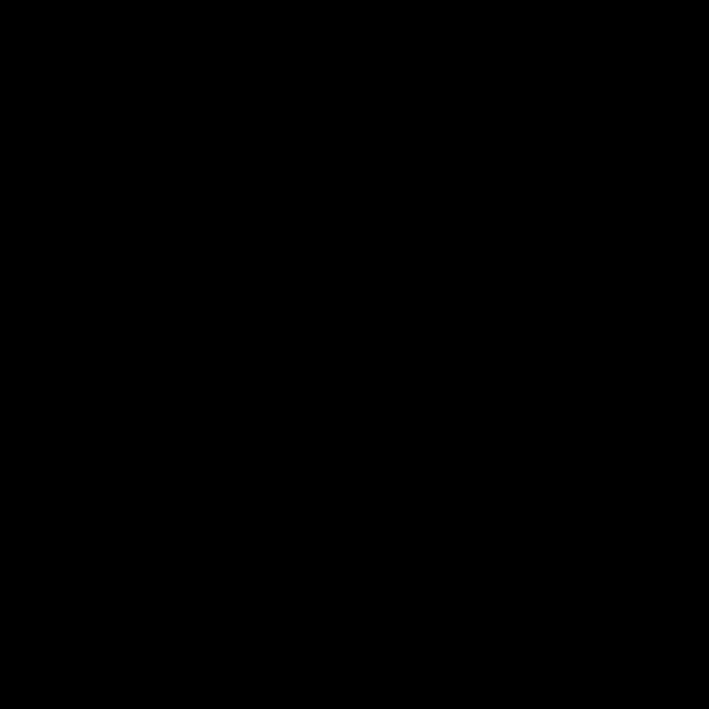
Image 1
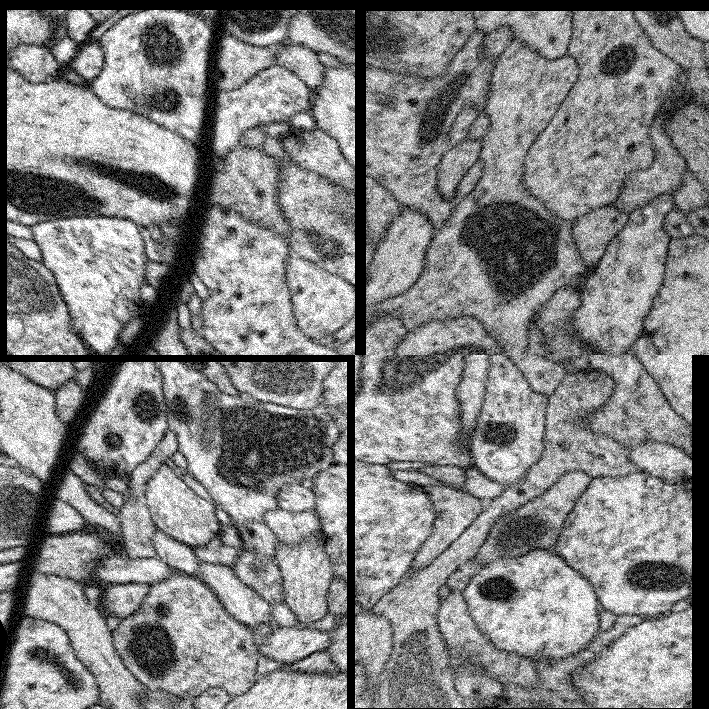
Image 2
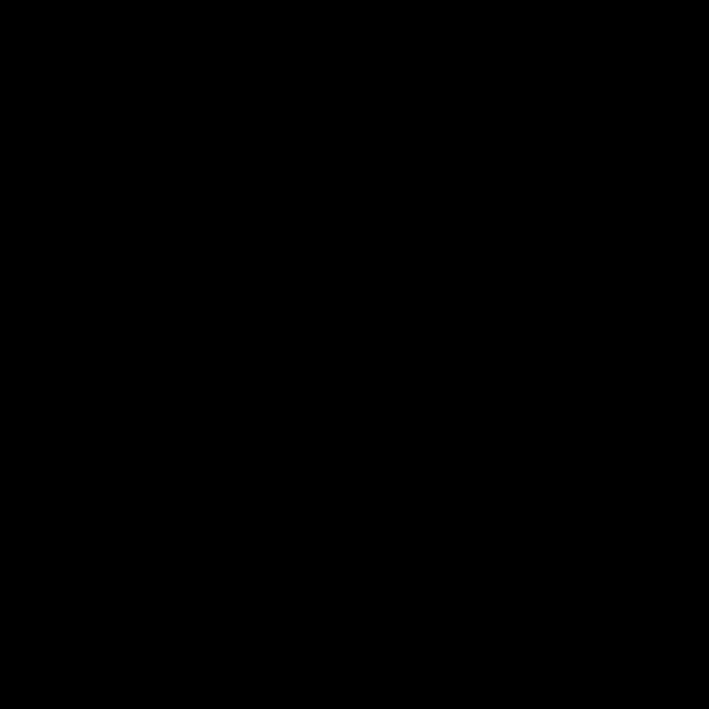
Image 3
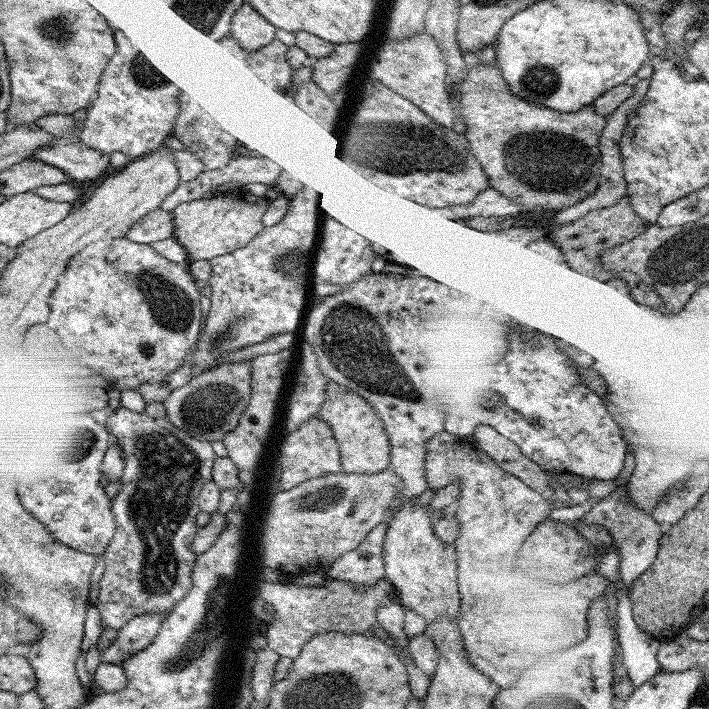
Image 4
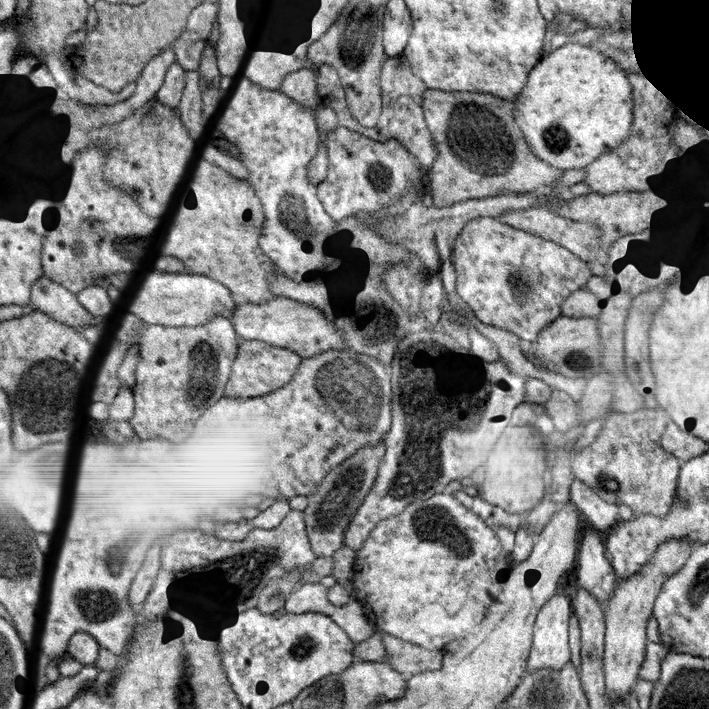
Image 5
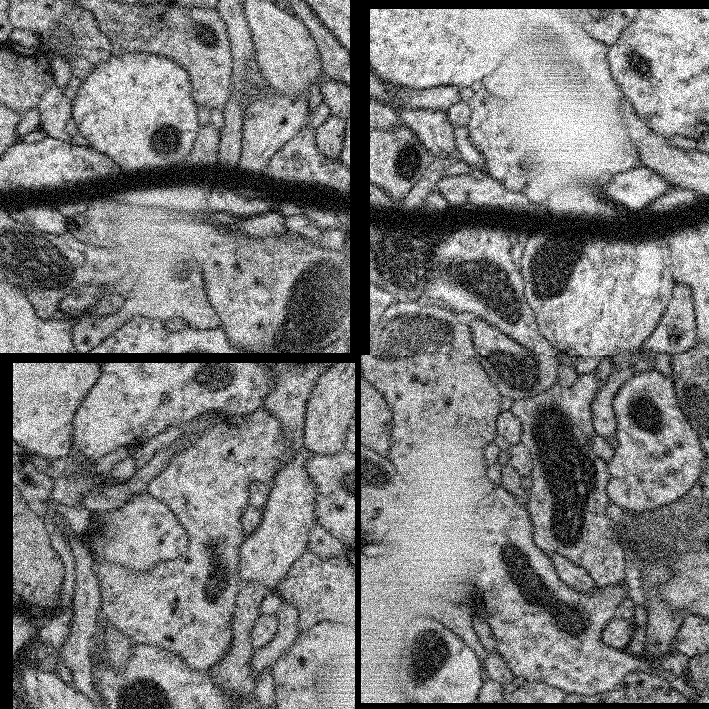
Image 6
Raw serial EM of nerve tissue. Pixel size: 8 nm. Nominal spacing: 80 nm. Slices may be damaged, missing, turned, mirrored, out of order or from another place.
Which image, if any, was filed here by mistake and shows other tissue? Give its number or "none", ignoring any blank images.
none

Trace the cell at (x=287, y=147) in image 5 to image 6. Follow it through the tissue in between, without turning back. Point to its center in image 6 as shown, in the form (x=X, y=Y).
(x=161, y=379)

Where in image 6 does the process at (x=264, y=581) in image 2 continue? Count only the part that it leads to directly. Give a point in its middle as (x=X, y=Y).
(x=456, y=190)

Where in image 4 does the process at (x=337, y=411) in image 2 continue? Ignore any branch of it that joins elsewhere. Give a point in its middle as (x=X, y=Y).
(x=363, y=438)

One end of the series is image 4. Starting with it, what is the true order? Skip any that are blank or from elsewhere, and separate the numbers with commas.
4, 6, 5, 2

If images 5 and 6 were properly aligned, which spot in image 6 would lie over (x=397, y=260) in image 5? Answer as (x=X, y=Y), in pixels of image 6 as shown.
(x=266, y=258)

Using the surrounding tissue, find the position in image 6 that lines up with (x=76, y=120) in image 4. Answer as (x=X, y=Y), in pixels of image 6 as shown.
(x=649, y=143)

